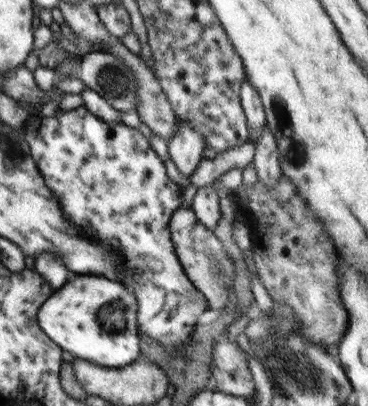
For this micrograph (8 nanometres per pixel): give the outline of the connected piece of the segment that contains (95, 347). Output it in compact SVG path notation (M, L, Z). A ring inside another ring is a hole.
M78 276L54 292L38 310L40 328L74 358L110 369L133 364L142 354L137 325L137 298L118 282Z

